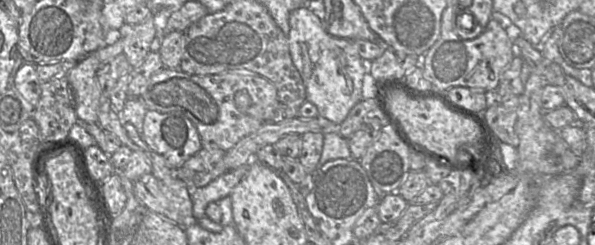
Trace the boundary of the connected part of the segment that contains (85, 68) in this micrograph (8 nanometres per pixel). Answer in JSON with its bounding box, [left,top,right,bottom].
[66,39,123,123]

